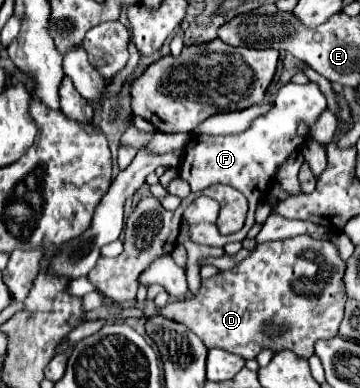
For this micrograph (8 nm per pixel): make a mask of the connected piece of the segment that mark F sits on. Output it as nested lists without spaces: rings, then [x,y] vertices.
[[[289,82],[284,85],[272,109],[252,121],[252,125],[238,133],[238,135],[198,135],[184,147],[184,157],[178,167],[178,175],[192,187],[192,191],[202,191],[214,183],[232,185],[234,189],[242,191],[250,203],[246,223],[240,231],[232,235],[220,235],[216,223],[188,223],[188,235],[194,243],[210,245],[210,247],[224,247],[230,241],[244,241],[248,229],[254,225],[254,211],[256,205],[266,197],[268,189],[276,181],[278,167],[296,151],[302,149],[306,137],[298,135],[298,125],[306,123],[312,127],[316,119],[326,111],[326,99],[316,83],[310,82],[306,85],[298,85]]]

